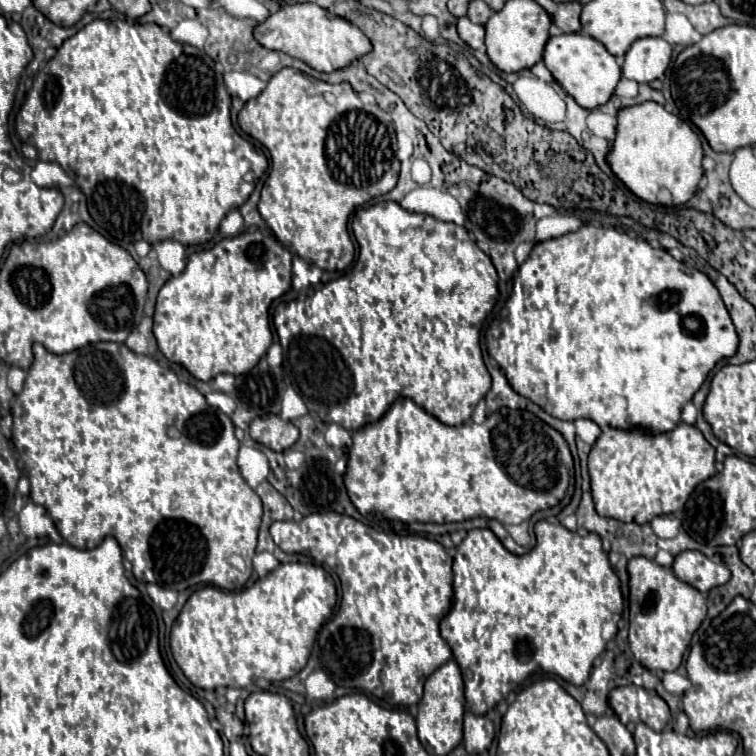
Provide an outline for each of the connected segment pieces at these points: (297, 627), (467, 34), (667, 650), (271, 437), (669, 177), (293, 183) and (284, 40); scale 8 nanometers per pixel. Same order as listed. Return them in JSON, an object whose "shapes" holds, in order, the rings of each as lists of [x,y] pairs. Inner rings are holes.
{"shapes":[[[[282,563],[264,579],[242,591],[202,587],[190,595],[170,631],[172,655],[194,687],[246,687],[256,679],[284,681],[294,677],[308,661],[320,625],[332,615],[336,605],[334,579],[320,565]]],[[[460,17],[460,19],[458,19],[458,35],[460,35],[462,41],[466,41],[472,49],[484,47],[484,37],[486,37],[484,27],[482,27],[482,25],[476,25],[476,23],[470,23],[468,17]]],[[[634,557],[628,561],[630,573],[630,649],[638,663],[652,671],[676,671],[692,633],[707,614],[705,594],[682,583],[672,569],[660,567],[652,559]]],[[[278,415],[256,417],[250,423],[250,437],[272,451],[284,451],[298,441],[298,429],[290,421],[282,421]]],[[[642,103],[620,109],[616,139],[608,155],[614,175],[640,199],[658,205],[660,191],[670,193],[670,205],[684,205],[698,189],[704,175],[702,143],[688,123],[668,113],[658,103]]],[[[286,67],[268,81],[258,97],[242,107],[238,113],[238,125],[270,151],[272,165],[262,187],[258,211],[274,231],[276,239],[320,269],[346,269],[354,261],[354,245],[348,235],[350,213],[354,207],[388,193],[398,181],[400,161],[396,157],[396,133],[390,115],[378,105],[364,105],[350,83],[332,85]]],[[[314,3],[282,5],[276,13],[270,13],[266,21],[254,27],[254,39],[266,49],[282,51],[324,73],[336,71],[338,67],[346,67],[346,63],[352,63],[354,59],[362,57],[372,47],[368,37],[358,27],[338,15],[330,19],[326,9]]]]}

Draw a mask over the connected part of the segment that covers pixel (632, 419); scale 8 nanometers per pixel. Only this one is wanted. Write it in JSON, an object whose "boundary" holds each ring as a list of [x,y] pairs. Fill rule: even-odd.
{"boundary":[[[584,225],[584,227],[580,227],[578,231],[566,233],[566,235],[558,237],[558,239],[548,239],[548,241],[542,241],[542,243],[536,243],[536,245],[532,247],[528,259],[518,267],[518,275],[514,279],[512,293],[510,297],[508,297],[506,305],[502,307],[500,317],[496,317],[496,319],[490,323],[490,327],[486,329],[486,349],[488,349],[488,355],[490,356],[490,361],[488,362],[492,363],[493,361],[498,361],[498,363],[496,362],[496,365],[493,367],[498,367],[504,371],[506,379],[510,379],[512,389],[514,389],[518,395],[522,395],[522,397],[530,399],[532,403],[536,403],[538,407],[542,407],[546,413],[554,415],[556,419],[564,419],[564,421],[590,419],[590,421],[594,421],[594,423],[598,423],[598,425],[610,425],[610,427],[624,429],[624,431],[628,431],[628,429],[636,429],[636,427],[642,427],[646,433],[658,435],[658,433],[664,433],[664,431],[672,431],[672,429],[680,423],[682,407],[684,407],[684,405],[694,397],[694,393],[696,393],[696,391],[700,389],[700,385],[706,381],[706,377],[708,377],[708,373],[714,369],[714,365],[716,365],[720,359],[724,359],[724,357],[732,357],[732,355],[736,353],[736,349],[738,349],[738,335],[736,335],[734,325],[732,325],[732,319],[730,319],[730,315],[728,315],[728,311],[726,311],[726,307],[724,307],[724,303],[722,303],[722,299],[720,299],[720,295],[718,295],[718,289],[714,287],[714,283],[712,283],[712,281],[710,281],[702,271],[698,271],[698,269],[694,269],[694,267],[688,267],[686,263],[676,261],[676,259],[674,259],[666,249],[662,249],[662,247],[652,247],[648,241],[644,241],[644,239],[634,239],[634,237],[630,237],[630,235],[622,233],[622,231],[618,231],[616,227]]]}

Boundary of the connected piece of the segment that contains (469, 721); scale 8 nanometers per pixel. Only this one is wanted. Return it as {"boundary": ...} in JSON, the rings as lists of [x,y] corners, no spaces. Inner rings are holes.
{"boundary":[[[466,712],[463,718],[463,745],[470,755],[490,747],[494,739],[494,723],[486,715]]]}

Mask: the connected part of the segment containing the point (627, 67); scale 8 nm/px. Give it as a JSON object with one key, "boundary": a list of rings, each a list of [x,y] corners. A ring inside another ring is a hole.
{"boundary":[[[644,37],[632,43],[624,57],[622,75],[638,83],[652,83],[670,63],[672,47],[662,37]]]}

